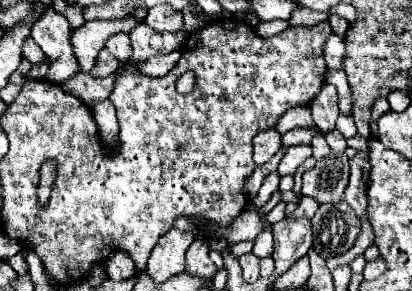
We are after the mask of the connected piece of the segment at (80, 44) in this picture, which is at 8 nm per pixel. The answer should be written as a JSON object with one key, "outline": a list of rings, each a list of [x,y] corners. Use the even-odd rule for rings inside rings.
{"outline":[[[118,19],[118,21],[88,21],[80,29],[72,33],[72,47],[76,61],[82,63],[82,71],[90,71],[94,67],[94,59],[100,49],[104,49],[106,41],[118,31],[130,33],[138,25],[136,19]]]}

